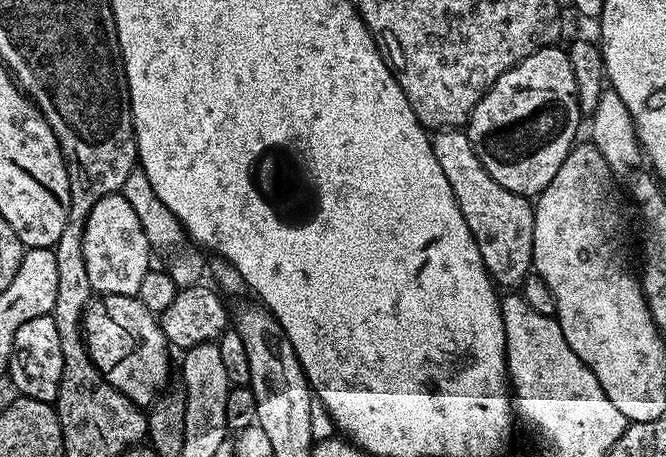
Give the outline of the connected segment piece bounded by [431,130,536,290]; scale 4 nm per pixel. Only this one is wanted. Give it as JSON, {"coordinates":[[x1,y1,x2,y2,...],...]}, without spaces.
{"coordinates":[[440,130,431,137,434,158,454,190,454,198,478,242,478,254,482,254,484,268,501,289,516,290,523,285,533,271,532,251,534,250,534,204,527,196,519,196,506,186,494,182,494,178,476,157,467,131]]}

